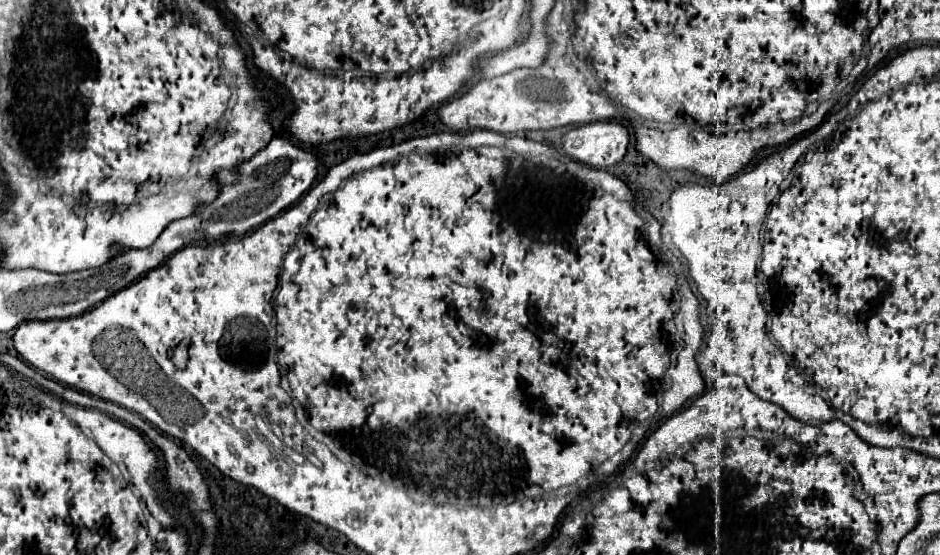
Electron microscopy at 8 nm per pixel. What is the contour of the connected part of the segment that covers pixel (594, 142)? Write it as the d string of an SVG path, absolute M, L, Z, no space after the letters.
M593 122L577 126L563 136L565 152L593 168L617 164L627 154L627 146L629 132L619 122Z

